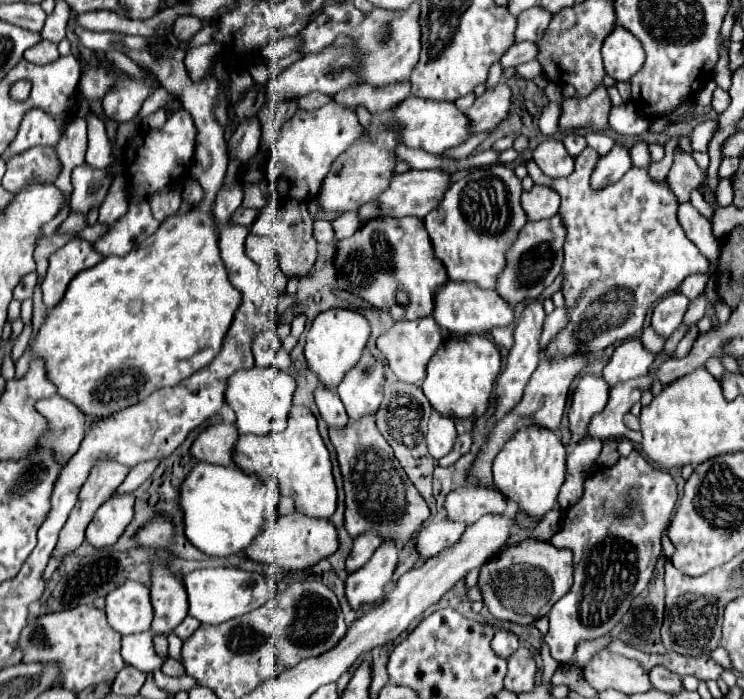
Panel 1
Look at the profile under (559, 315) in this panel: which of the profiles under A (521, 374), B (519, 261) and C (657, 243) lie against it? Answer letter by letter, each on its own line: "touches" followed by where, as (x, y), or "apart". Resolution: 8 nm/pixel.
A: touches (541, 333)
B: apart
C: touches (561, 329)

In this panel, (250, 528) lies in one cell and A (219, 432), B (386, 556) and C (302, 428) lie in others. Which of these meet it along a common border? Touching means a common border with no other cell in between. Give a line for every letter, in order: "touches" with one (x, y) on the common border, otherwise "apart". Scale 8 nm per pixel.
A: touches (213, 464)
B: apart
C: touches (237, 467)

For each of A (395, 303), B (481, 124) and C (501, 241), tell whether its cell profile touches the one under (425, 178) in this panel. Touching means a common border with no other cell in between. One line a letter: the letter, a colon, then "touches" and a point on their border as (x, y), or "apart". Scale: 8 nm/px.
A: touches (402, 217)
B: apart
C: touches (439, 201)

